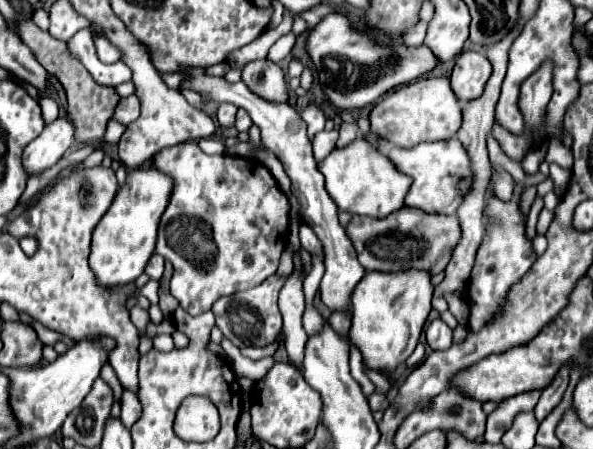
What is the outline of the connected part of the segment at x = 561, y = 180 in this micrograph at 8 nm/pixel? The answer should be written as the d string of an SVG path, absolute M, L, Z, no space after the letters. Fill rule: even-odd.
M551 164L551 172L549 172L551 180L553 180L553 192L557 196L557 200L561 202L563 194L565 194L565 188L567 188L567 182L571 178L571 170L567 168L561 168L559 164Z

